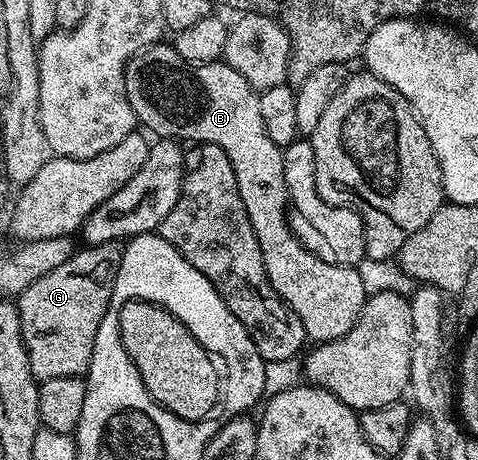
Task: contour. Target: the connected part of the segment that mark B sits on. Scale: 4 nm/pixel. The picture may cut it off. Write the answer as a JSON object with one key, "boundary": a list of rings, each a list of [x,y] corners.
{"boundary":[[[163,45],[145,47],[134,54],[125,67],[125,92],[138,125],[148,126],[159,138],[182,140],[184,143],[217,144],[221,152],[229,156],[229,164],[233,164],[233,172],[237,176],[237,192],[241,192],[245,212],[249,212],[249,224],[253,224],[253,236],[257,236],[261,260],[265,260],[265,272],[269,276],[269,284],[273,284],[273,292],[277,292],[277,296],[281,296],[281,300],[295,313],[297,320],[301,320],[301,328],[305,328],[312,343],[328,342],[345,336],[345,332],[357,324],[357,316],[361,316],[361,308],[367,303],[369,296],[365,292],[365,284],[361,284],[356,267],[336,266],[326,257],[318,258],[291,231],[287,223],[289,199],[285,188],[283,147],[273,144],[273,140],[269,140],[269,132],[265,132],[259,94],[245,80],[245,76],[241,76],[241,72],[229,68],[226,62],[220,60],[198,66],[181,60],[174,45]]]}

